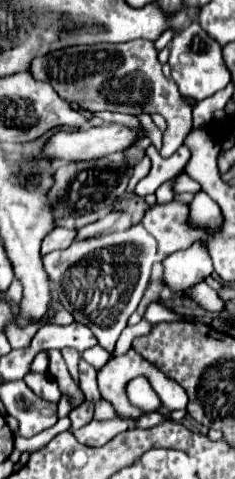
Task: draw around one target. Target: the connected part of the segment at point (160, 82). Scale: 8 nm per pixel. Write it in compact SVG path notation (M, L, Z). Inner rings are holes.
M138 39L128 43L72 45L42 57L34 57L30 63L30 73L36 81L50 83L62 99L68 103L76 101L90 113L106 109L120 113L160 113L168 123L160 149L162 157L170 157L192 131L192 107L180 95L176 83L164 77L158 51L154 49L152 41Z

